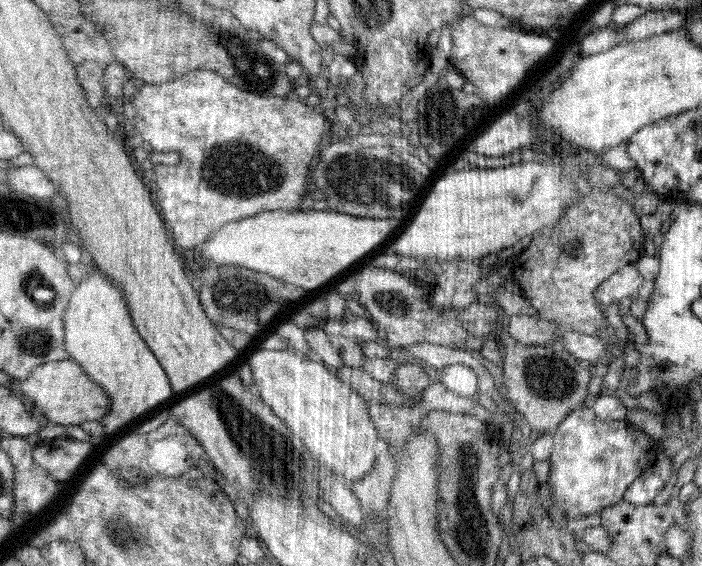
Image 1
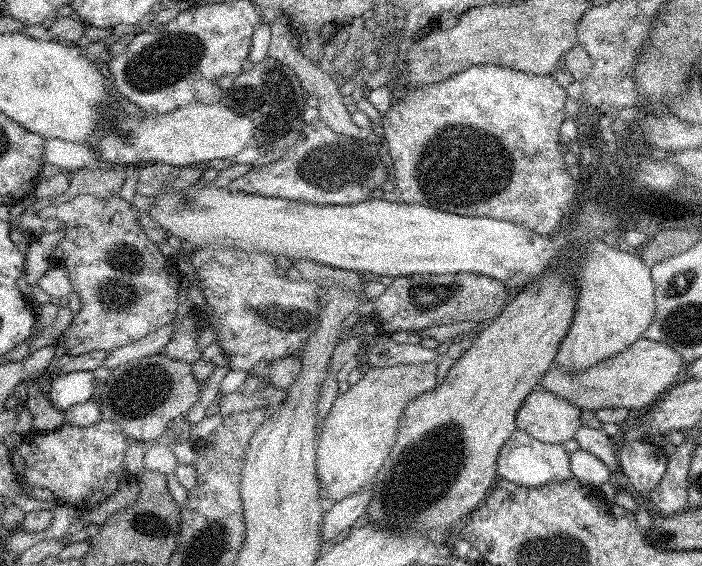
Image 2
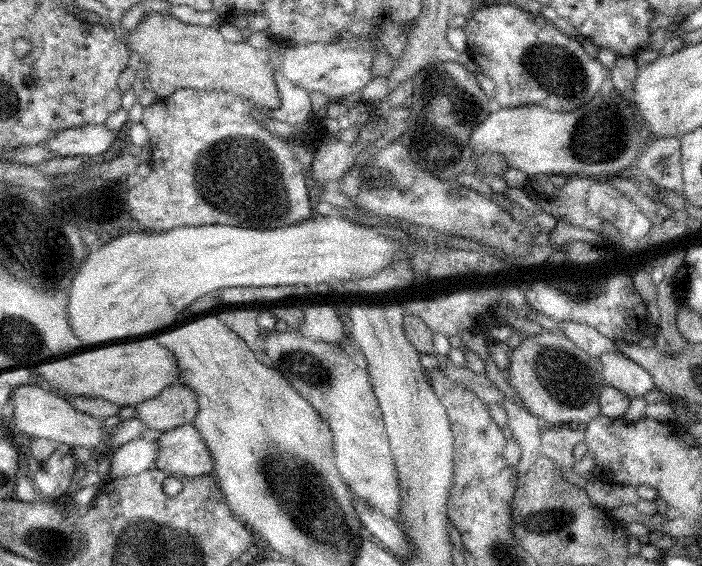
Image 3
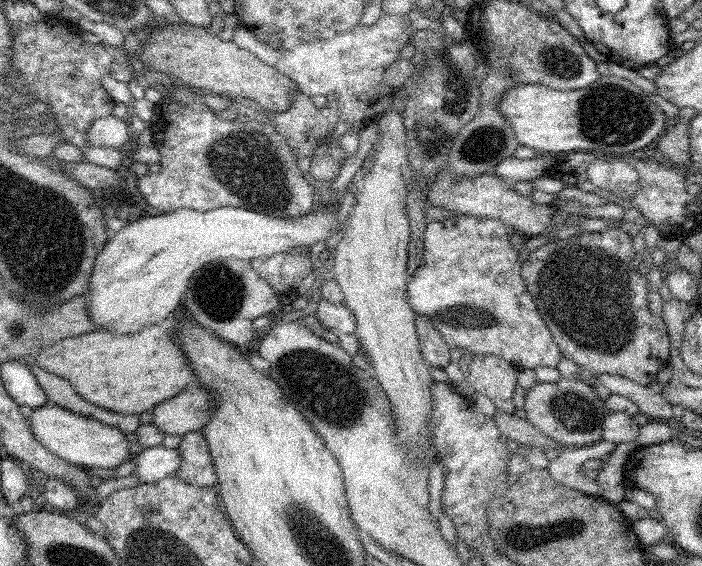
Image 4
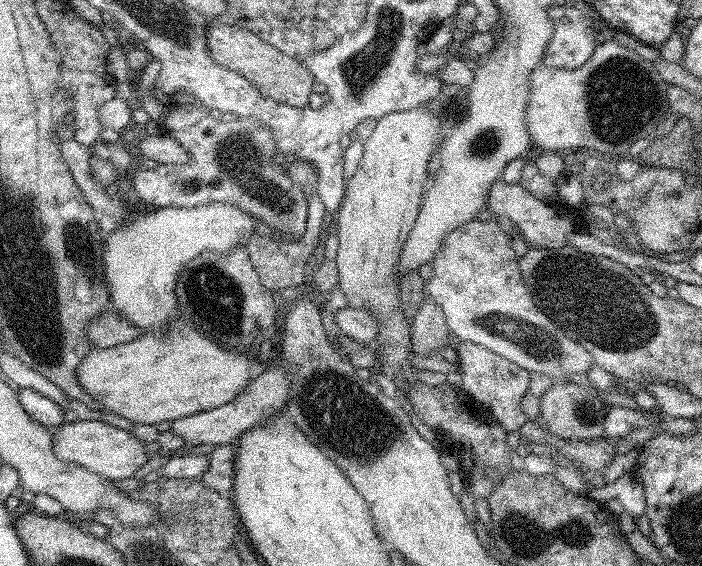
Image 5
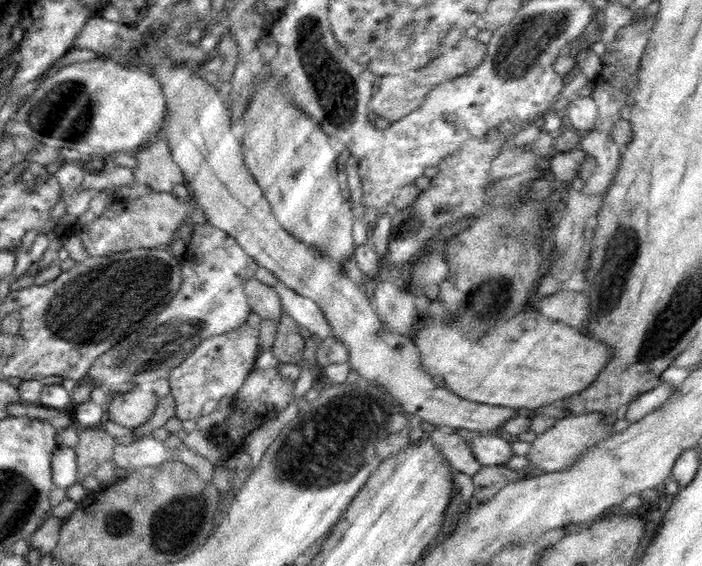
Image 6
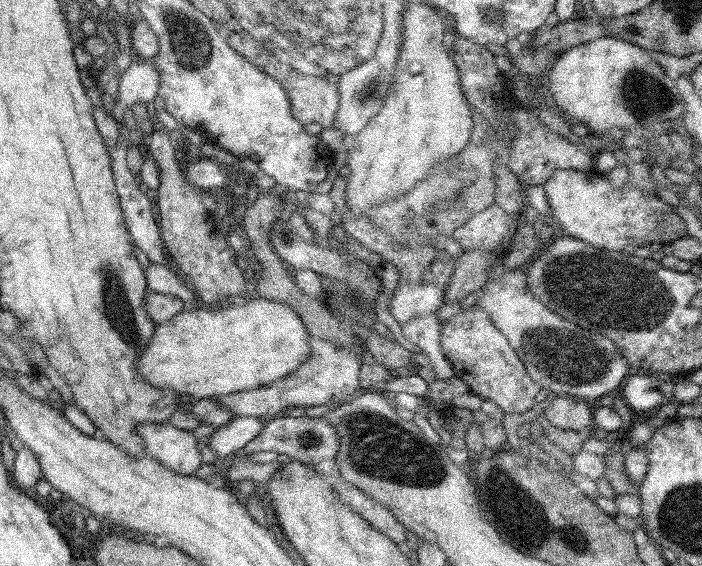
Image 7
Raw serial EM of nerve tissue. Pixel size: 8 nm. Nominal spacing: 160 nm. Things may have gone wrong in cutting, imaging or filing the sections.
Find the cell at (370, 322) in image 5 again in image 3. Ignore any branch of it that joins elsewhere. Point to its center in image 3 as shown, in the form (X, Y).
(321, 321)

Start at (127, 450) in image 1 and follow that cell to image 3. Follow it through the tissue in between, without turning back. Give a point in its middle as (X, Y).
(181, 453)

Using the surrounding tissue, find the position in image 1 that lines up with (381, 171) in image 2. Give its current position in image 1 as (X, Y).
(330, 178)

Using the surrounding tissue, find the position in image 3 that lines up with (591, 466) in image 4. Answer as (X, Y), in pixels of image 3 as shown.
(589, 451)

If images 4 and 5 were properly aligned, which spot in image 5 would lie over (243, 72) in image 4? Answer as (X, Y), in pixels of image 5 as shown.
(246, 59)

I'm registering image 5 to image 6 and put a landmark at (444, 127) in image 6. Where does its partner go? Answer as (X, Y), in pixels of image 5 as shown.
(258, 118)

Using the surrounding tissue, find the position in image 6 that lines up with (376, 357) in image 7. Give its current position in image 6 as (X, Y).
(331, 351)

